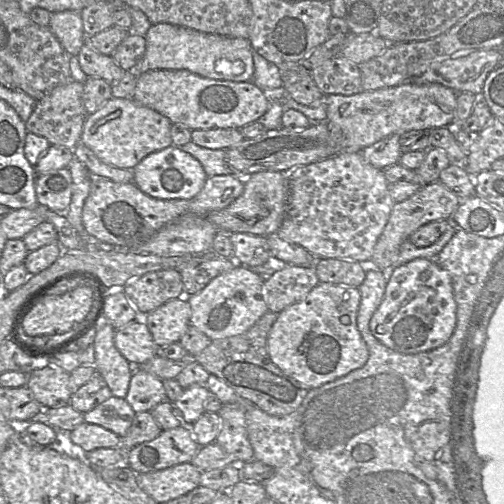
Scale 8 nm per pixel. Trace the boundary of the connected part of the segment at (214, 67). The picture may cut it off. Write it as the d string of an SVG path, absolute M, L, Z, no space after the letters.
M171 23L152 24L144 35L146 49L133 72L185 69L199 76L234 82L251 81L254 73L253 48L247 38L204 33Z

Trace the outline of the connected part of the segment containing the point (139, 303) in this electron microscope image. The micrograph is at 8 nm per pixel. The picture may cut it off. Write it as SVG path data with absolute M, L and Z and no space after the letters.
M173 268L147 272L128 281L122 290L138 312L138 318L184 295L181 274Z

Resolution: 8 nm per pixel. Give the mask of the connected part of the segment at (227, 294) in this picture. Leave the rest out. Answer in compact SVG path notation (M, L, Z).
M241 264L216 276L200 292L188 296L191 325L211 340L244 333L269 310L265 302L264 281L260 274Z

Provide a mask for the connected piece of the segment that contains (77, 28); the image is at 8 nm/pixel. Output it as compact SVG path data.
M67 10L51 13L49 28L68 54L78 56L86 42L81 12Z

